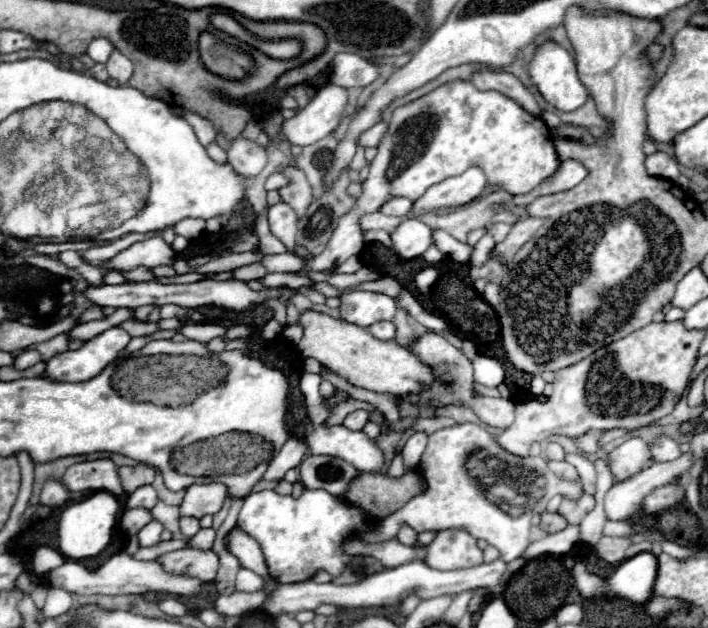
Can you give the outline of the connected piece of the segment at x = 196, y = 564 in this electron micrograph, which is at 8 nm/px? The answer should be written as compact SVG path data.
M191 548L175 550L163 556L157 556L155 562L161 564L165 572L193 576L203 582L213 582L219 568L219 556L213 550L207 550L207 552L191 550Z

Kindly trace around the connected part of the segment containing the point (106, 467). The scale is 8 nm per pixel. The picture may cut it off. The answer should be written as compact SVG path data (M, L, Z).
M109 458L73 464L61 480L71 492L107 490L115 496L125 496L125 490L121 488L121 482L117 476L117 466Z

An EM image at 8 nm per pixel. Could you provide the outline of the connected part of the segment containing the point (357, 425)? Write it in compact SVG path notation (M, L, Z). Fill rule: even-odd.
M357 410L357 412L353 412L353 414L349 414L349 416L345 418L343 426L345 426L347 430L361 430L367 420L369 420L369 412Z

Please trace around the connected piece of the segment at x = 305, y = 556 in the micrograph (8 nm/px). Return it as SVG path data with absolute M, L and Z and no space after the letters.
M275 490L251 492L237 518L237 530L259 542L269 574L281 584L305 582L319 570L327 570L331 576L341 574L343 566L351 560L341 552L343 542L369 524L371 520L359 508L321 490L305 490L299 498L281 496Z

